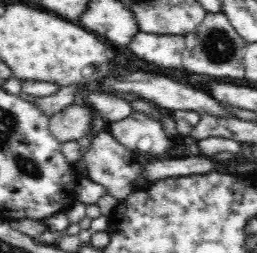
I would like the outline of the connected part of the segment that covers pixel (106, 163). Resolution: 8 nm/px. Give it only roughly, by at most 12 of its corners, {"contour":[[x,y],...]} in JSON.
{"contour":[[108,133],[91,136],[87,177],[119,201],[146,163]]}

